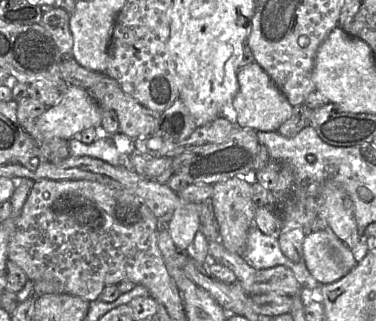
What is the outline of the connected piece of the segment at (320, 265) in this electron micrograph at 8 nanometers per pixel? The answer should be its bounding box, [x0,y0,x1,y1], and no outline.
[303,228,358,285]

